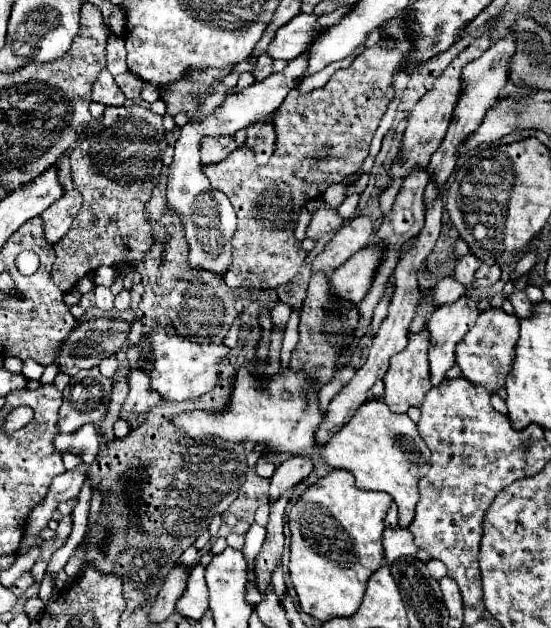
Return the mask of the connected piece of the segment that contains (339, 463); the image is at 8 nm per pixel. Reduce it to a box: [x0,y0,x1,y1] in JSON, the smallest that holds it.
[323,401,429,529]

